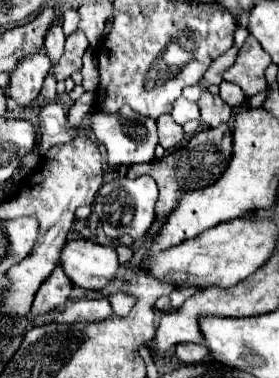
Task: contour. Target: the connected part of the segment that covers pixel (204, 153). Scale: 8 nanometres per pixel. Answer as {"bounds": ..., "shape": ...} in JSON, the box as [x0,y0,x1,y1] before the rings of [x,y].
{"bounds":[128,124,234,238],"shape":[[[222,124],[218,128],[204,128],[198,134],[194,134],[186,146],[172,150],[166,158],[154,160],[150,164],[138,164],[128,170],[130,178],[138,178],[142,174],[152,176],[160,190],[160,196],[156,202],[156,220],[152,222],[150,230],[146,232],[148,236],[156,238],[162,232],[162,226],[166,224],[170,210],[174,210],[174,206],[178,206],[178,194],[182,194],[182,190],[200,190],[202,186],[210,186],[210,182],[214,182],[214,178],[218,178],[218,174],[222,170],[226,170],[226,162],[230,162],[232,140],[234,138],[232,138],[232,130],[228,124]]]}

